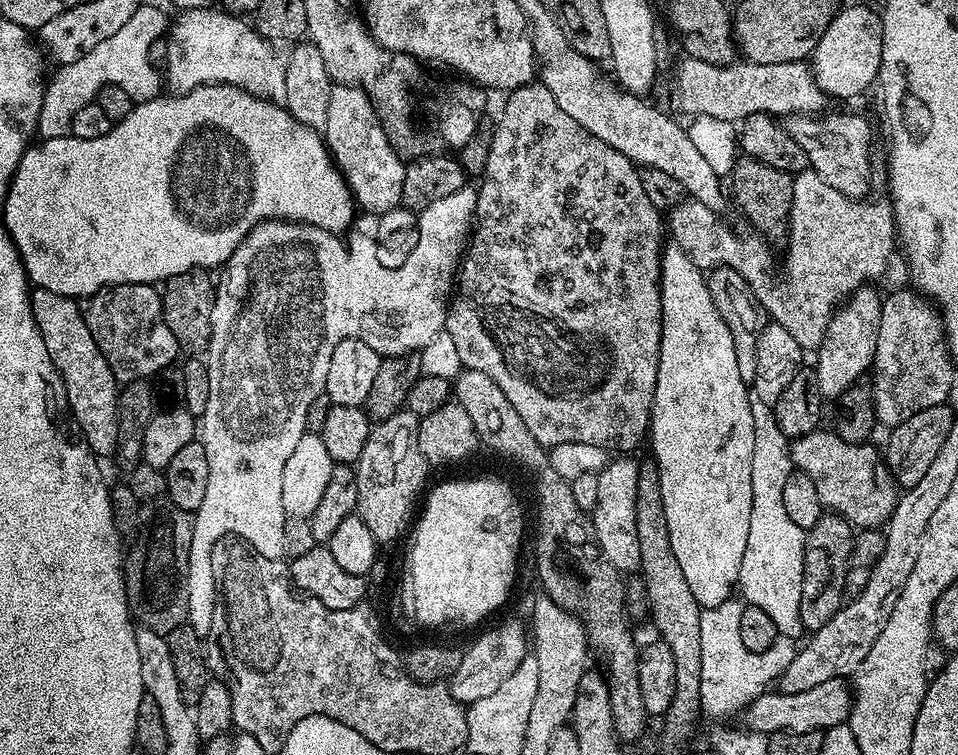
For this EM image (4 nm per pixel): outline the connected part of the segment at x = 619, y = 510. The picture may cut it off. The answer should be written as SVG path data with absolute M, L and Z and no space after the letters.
M628 454L609 459L598 473L598 502L591 509L590 519L596 541L606 558L621 574L632 574L639 569L638 530L634 526L634 498L638 495L639 463Z

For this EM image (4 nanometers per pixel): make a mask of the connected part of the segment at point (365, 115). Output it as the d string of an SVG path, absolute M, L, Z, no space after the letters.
M336 84L333 87L322 135L359 207L361 204L366 211L381 214L401 205L405 161L388 141L371 98L361 88L350 84Z

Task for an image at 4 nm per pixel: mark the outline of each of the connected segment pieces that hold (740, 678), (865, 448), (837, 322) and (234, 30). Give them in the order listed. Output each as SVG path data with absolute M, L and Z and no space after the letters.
M729 598L713 608L705 608L700 613L702 618L702 694L700 695L700 707L703 715L728 716L731 712L739 713L748 707L754 698L758 698L764 692L773 687L774 681L781 676L794 662L797 641L790 636L777 635L772 645L764 652L752 652L746 646L742 646L742 634L738 634L738 626L742 622L742 610L745 605L739 599Z
M817 430L805 436L797 436L791 441L790 451L795 471L804 472L810 478L810 482L814 482L821 505L829 513L847 520L853 529L863 530L887 525L893 510L896 509L898 485L887 463L882 459L881 449L879 452L872 442L867 444L842 442L842 438L838 438L835 431L824 431Z
M860 286L855 289L841 303L840 307L833 312L828 329L824 335L824 341L820 343L816 364L814 363L814 371L818 378L818 386L820 387L821 397L838 398L850 387L853 382L861 379L871 369L872 359L874 358L874 350L878 346L878 322L882 318L882 310L880 309L881 293L876 293L872 286Z
M215 7L189 8L181 11L172 28L172 33L166 36L168 41L168 54L172 77L168 80L167 91L172 94L189 92L203 84L229 84L238 86L255 96L263 96L265 100L273 102L283 101L286 94L286 66L287 55L279 52L277 45L265 36L260 35L247 19L233 14L227 10L216 12Z

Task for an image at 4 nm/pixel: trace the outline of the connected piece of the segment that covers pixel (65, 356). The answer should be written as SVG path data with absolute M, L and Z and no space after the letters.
M37 287L31 289L30 295L34 322L38 326L38 334L42 334L42 342L46 342L50 362L54 362L64 383L69 413L78 422L88 449L96 457L115 457L120 437L118 382L106 358L102 358L98 342L94 342L90 326L86 326L83 307L73 297L54 294L50 290Z

